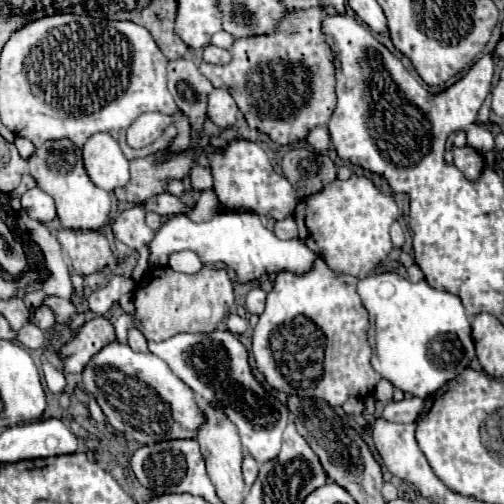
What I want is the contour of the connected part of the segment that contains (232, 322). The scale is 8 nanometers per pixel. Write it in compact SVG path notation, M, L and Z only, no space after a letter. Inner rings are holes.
M238 314L228 316L228 330L232 330L234 334L244 334L246 328L248 328L248 318L240 318Z

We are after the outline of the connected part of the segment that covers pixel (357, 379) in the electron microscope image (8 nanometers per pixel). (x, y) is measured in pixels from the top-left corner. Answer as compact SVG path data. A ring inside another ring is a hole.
M320 258L304 274L282 270L276 274L274 286L266 298L266 310L260 316L252 334L252 352L258 368L264 372L270 386L284 394L298 394L302 398L324 398L330 406L342 406L350 396L366 398L376 382L382 378L370 366L372 350L366 340L370 326L368 312L356 292L358 278L330 270Z

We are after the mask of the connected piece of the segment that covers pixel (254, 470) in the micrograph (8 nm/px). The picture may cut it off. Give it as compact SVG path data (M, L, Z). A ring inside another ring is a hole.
M244 454L242 474L244 474L244 478L246 478L246 484L248 484L248 486L250 486L250 484L256 480L256 476L258 476L258 464L256 464L256 460L254 460L250 454Z

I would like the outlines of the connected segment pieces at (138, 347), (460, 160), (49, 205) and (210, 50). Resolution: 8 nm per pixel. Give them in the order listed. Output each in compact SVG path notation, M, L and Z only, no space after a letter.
M130 330L130 334L128 334L128 344L136 350L136 352L148 352L148 342L146 342L146 338L140 334L140 330Z
M452 146L452 154L454 154L454 164L464 174L464 178L470 182L476 182L486 168L484 156L470 146L462 146L462 148Z
M32 188L22 196L22 208L28 212L28 216L32 216L34 220L40 220L44 224L48 224L56 218L54 200L40 188Z
M212 44L204 46L202 58L204 58L204 62L210 62L210 64L226 64L226 62L230 62L228 50L218 48L218 46L212 46Z

